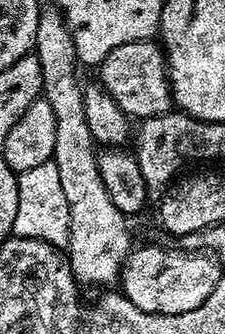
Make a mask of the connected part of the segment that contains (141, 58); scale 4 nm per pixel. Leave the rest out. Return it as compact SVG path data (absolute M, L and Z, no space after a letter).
M154 39L125 42L97 66L98 83L132 121L142 122L172 111L171 81L167 79L167 57Z

